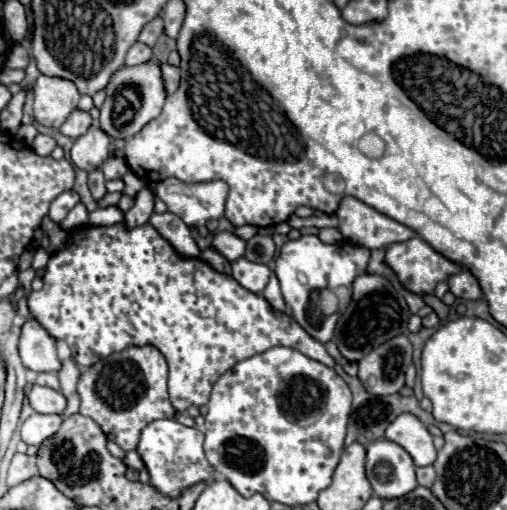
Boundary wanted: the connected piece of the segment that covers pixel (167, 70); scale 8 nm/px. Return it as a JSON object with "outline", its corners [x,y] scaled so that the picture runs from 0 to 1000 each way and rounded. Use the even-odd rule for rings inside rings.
{"outline":[[[323,124],[320,127],[320,151],[323,151],[323,167],[327,167],[327,178],[331,182],[343,182],[351,163],[355,163],[355,135],[335,127],[335,124]]]}

